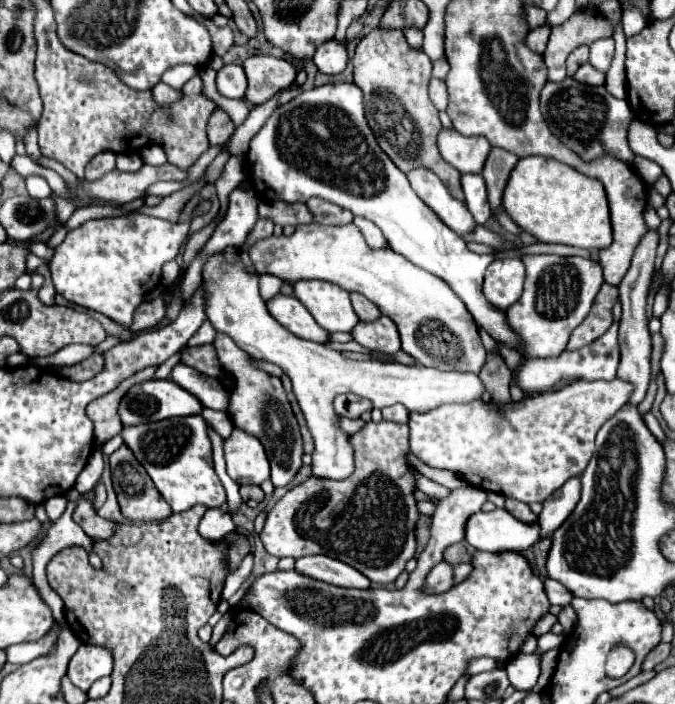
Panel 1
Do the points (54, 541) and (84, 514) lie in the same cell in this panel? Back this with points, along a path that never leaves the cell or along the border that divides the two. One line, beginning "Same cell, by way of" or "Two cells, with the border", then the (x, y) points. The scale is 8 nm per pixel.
Two cells, with the border (77, 501), (72, 518), (93, 541)

